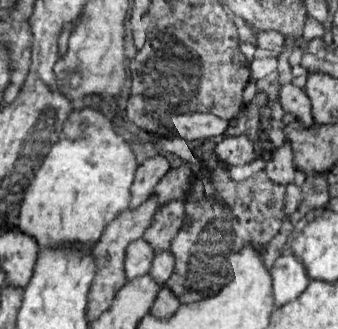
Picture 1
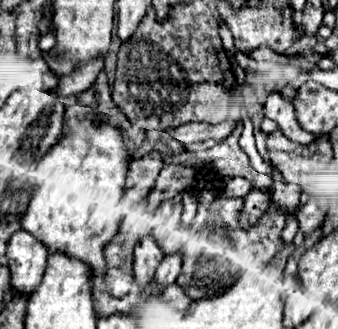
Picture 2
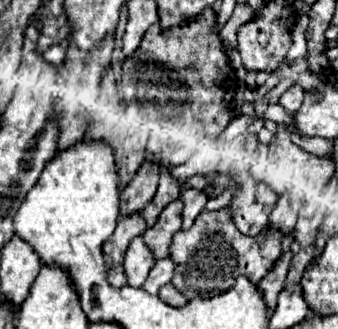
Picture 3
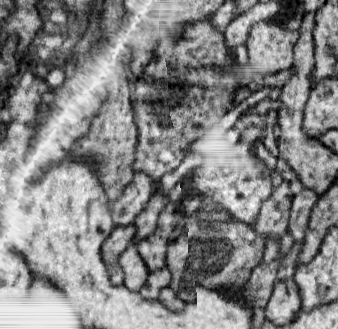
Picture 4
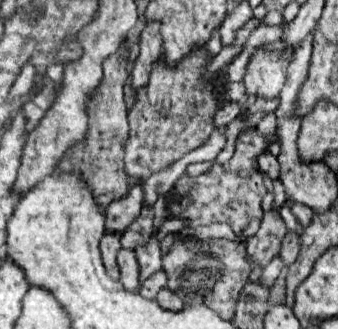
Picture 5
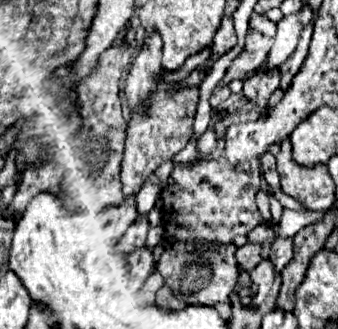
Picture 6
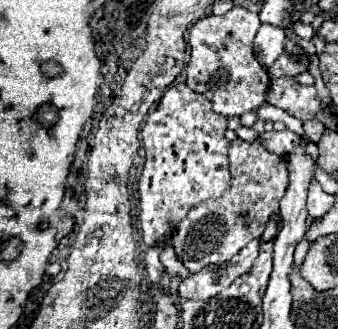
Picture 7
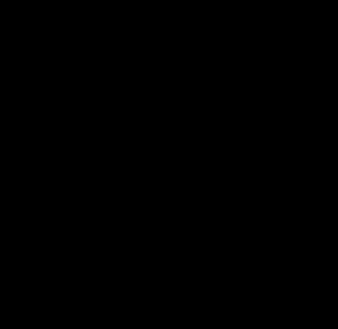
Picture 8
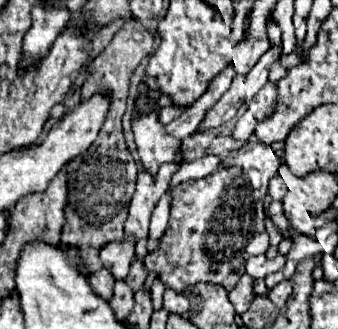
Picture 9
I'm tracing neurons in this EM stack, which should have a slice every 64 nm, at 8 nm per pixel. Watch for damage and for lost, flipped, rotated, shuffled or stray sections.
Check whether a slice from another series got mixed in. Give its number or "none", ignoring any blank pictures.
7

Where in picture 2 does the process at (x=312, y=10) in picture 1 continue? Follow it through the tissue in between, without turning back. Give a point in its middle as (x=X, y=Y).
(x=313, y=17)

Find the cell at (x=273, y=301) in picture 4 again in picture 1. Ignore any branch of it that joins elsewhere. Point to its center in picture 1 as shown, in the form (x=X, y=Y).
(x=290, y=278)

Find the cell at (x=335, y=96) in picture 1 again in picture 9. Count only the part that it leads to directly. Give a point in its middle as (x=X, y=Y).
(x=319, y=142)

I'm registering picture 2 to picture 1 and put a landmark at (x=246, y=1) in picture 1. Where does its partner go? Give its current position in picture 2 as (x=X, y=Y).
(x=236, y=7)

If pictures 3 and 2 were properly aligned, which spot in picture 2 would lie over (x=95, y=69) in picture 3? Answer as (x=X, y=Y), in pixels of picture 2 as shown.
(x=90, y=65)

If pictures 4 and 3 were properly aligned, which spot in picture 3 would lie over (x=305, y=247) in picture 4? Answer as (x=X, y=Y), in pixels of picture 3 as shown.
(x=308, y=263)

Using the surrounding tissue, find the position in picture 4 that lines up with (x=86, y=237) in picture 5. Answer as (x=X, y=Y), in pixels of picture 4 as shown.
(x=89, y=241)

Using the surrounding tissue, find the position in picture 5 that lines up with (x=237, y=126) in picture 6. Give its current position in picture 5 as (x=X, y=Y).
(x=240, y=131)

